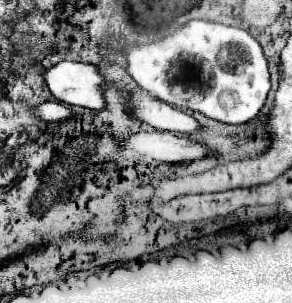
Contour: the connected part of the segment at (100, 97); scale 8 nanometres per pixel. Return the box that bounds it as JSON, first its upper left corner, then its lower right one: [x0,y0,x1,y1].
[42,61,108,111]

